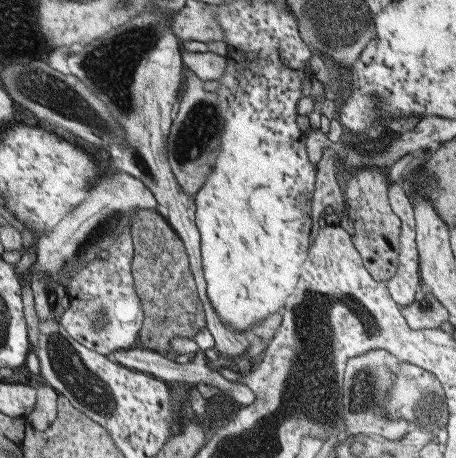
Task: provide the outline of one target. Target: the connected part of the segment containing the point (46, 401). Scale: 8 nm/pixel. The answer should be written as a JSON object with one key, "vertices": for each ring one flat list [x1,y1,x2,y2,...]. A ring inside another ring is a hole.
{"vertices":[[36,385,36,404,33,411,25,419,33,425,33,429,48,429,56,419,58,412,57,400,60,394,49,385]]}

